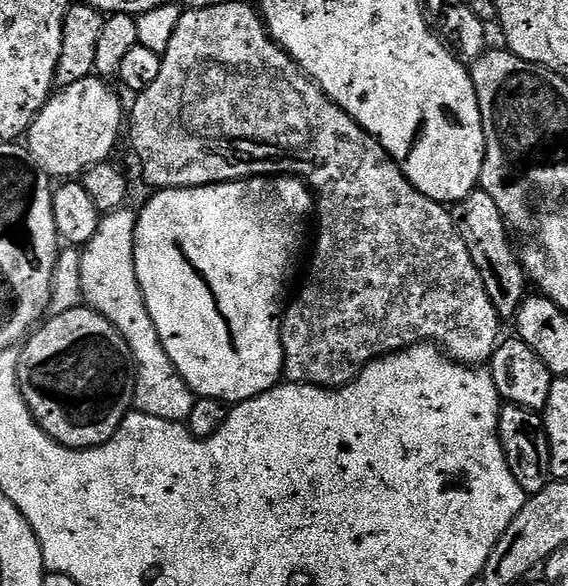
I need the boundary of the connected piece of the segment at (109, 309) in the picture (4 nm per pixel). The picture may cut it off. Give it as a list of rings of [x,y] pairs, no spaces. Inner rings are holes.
[[[123,207],[105,214],[96,227],[96,235],[81,246],[80,291],[85,308],[95,309],[128,343],[130,358],[134,361],[133,408],[144,415],[156,415],[156,419],[185,422],[192,412],[196,394],[180,371],[168,359],[168,351],[160,343],[160,331],[148,315],[148,303],[144,303],[144,291],[136,275],[134,240],[138,226],[138,213]]]

